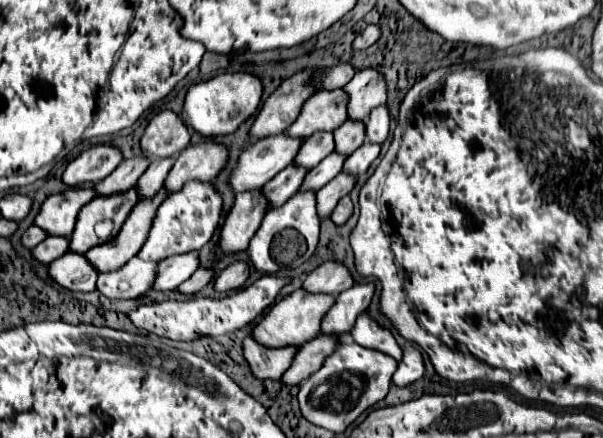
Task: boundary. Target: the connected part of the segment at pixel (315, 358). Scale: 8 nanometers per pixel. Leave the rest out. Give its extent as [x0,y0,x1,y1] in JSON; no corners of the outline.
[281,335,337,385]

